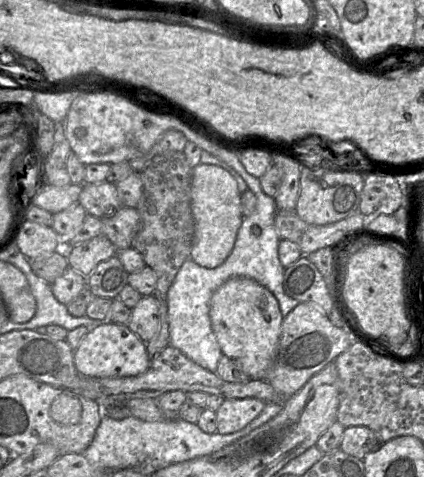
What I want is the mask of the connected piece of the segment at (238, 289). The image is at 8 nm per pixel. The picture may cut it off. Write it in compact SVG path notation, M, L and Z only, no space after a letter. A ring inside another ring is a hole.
M234 277L213 293L209 316L222 353L233 359L250 379L266 380L276 354L284 318L276 297L251 278Z

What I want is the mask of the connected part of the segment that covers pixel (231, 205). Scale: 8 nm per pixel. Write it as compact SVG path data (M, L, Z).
M199 163L191 170L191 211L195 222L190 259L208 269L220 266L233 250L242 224L241 193L236 180L223 168Z

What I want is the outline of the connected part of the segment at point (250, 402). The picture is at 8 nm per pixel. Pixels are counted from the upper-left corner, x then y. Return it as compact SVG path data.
M257 398L225 399L216 413L217 432L231 434L246 427L265 408L266 404Z

